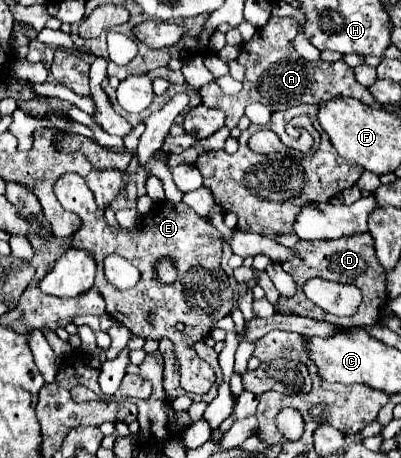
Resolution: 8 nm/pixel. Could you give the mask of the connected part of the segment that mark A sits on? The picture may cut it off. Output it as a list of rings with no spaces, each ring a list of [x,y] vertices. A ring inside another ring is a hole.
[[[270,18],[264,28],[258,28],[252,42],[242,46],[242,52],[238,56],[238,62],[246,66],[246,78],[244,88],[236,96],[226,96],[218,84],[206,84],[200,88],[202,102],[210,108],[222,108],[226,114],[226,126],[234,128],[238,120],[244,114],[244,108],[250,102],[262,102],[272,112],[284,110],[298,104],[320,104],[322,100],[330,100],[336,96],[350,96],[370,106],[382,106],[378,104],[366,86],[360,86],[354,80],[354,72],[348,64],[342,60],[338,62],[308,62],[298,56],[294,50],[294,36],[298,32],[298,24],[294,18]]]

